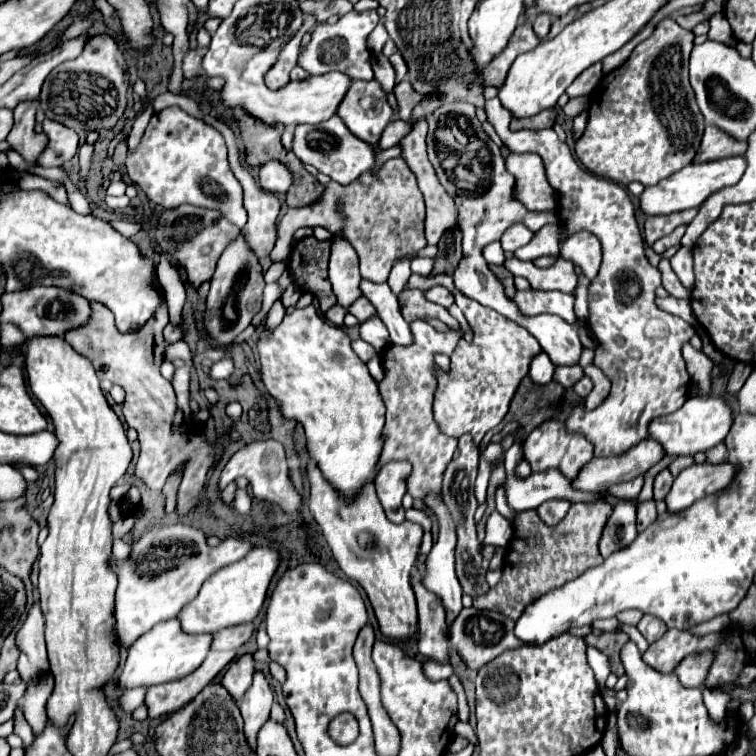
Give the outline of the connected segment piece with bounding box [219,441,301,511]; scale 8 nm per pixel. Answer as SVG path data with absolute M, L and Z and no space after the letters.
M261 441L261 443L251 443L247 447L243 447L241 451L237 451L231 461L225 465L223 473L221 473L221 481L219 487L225 489L231 481L235 481L237 477L247 477L249 479L249 487L251 493L257 499L269 499L277 505L281 505L285 511L297 511L301 505L301 497L295 491L289 473L287 473L287 461L285 461L285 449L281 443L277 441Z

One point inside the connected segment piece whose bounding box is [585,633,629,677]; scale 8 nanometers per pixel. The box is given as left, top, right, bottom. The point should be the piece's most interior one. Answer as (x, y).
(610, 643)

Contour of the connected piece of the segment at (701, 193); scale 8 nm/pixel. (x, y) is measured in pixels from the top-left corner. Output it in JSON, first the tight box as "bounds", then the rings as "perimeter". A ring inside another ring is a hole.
{"bounds":[639,155,747,215],"perimeter":[[[743,155],[707,161],[707,163],[691,163],[685,169],[681,169],[679,173],[671,175],[669,179],[663,179],[659,185],[647,187],[643,191],[643,195],[639,197],[641,209],[645,215],[669,215],[669,213],[691,209],[691,207],[699,207],[711,193],[739,183],[745,167],[747,167],[747,159]]]}

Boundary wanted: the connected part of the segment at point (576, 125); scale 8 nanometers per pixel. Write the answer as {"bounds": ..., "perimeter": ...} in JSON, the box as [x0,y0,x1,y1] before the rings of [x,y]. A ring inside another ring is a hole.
{"bounds":[572,112,588,140],"perimeter":[[[582,112],[573,118],[572,132],[575,140],[579,139],[583,134],[588,122],[588,113]]]}

